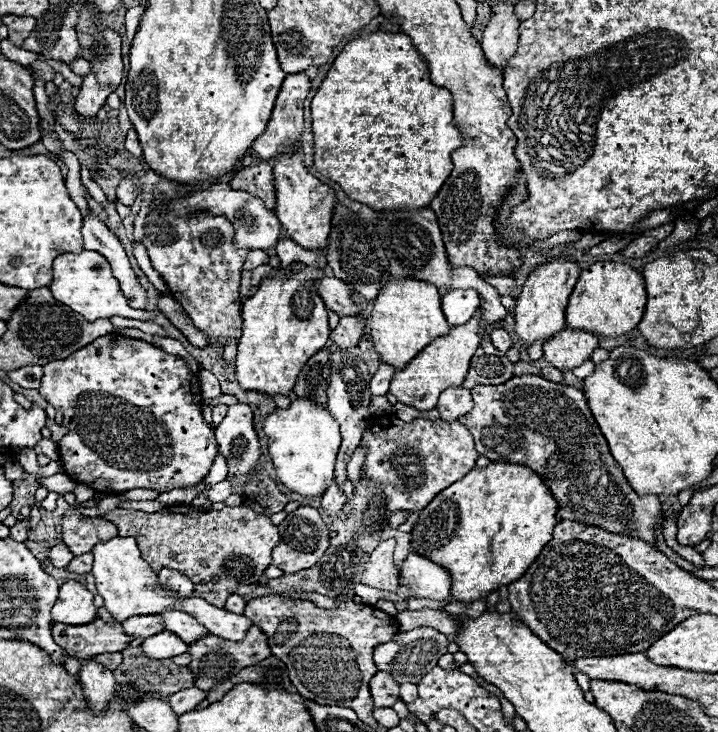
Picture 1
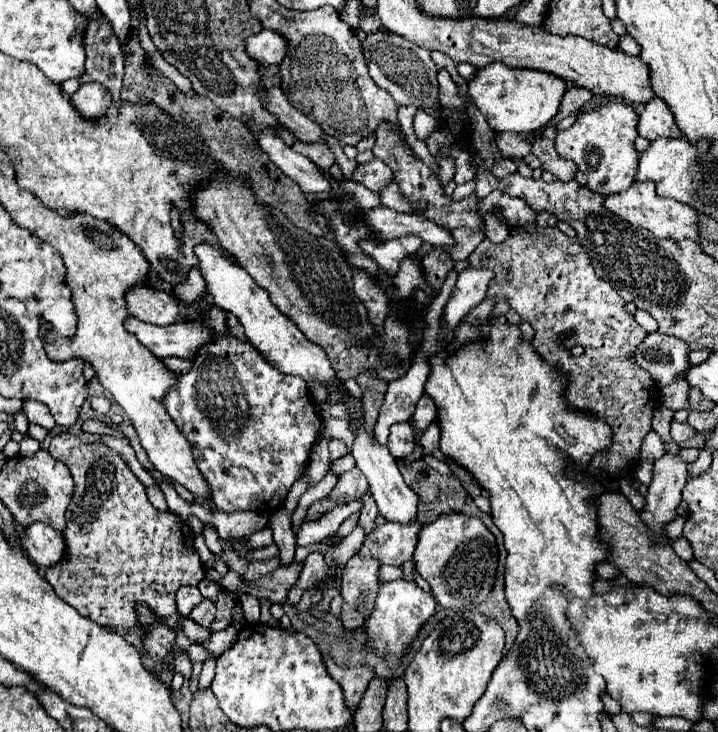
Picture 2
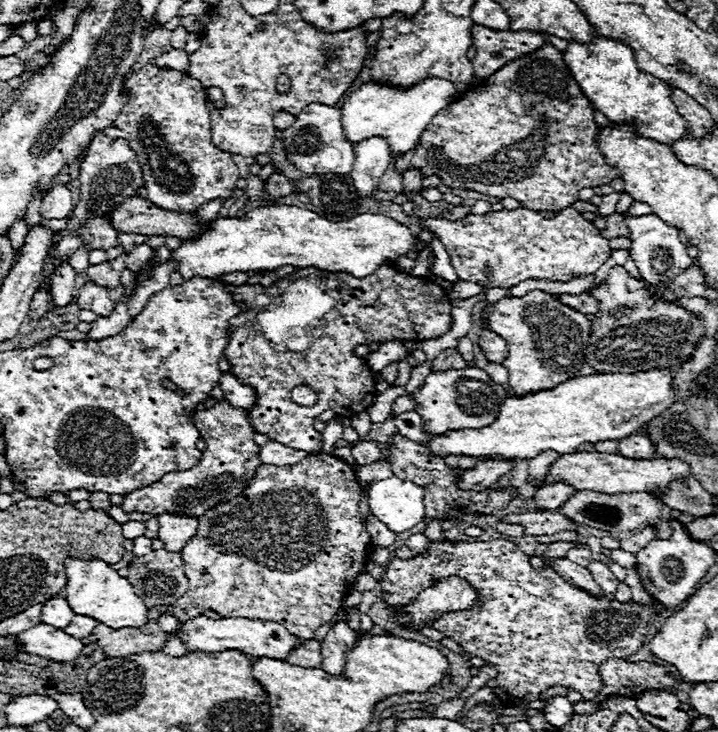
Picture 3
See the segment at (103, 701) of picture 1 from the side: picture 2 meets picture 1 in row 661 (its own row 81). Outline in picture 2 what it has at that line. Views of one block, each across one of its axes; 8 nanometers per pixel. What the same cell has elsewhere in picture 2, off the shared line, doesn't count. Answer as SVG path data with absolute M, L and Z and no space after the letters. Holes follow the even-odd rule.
M86 80L72 96L72 104L76 110L80 110L80 114L84 114L84 118L100 118L100 114L106 114L112 98L102 84Z

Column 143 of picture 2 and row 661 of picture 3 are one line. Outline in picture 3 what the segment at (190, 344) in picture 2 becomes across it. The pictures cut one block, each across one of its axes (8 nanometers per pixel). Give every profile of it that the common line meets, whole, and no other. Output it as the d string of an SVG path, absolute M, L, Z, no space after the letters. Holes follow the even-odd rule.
M336 622L320 644L322 670L328 674L340 674L344 670L344 658L356 644L356 632L346 622Z

